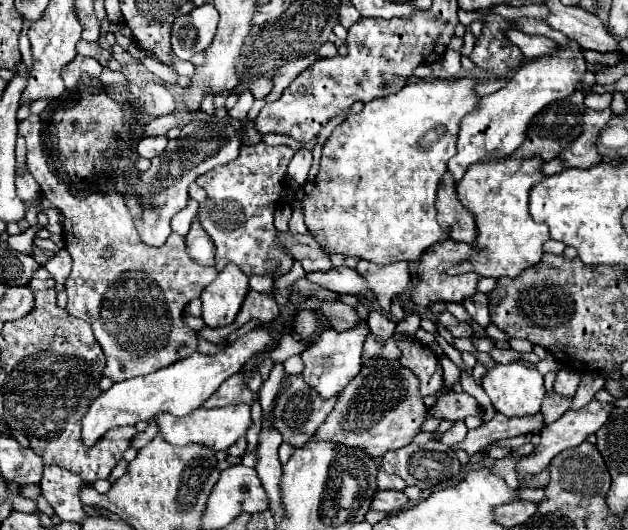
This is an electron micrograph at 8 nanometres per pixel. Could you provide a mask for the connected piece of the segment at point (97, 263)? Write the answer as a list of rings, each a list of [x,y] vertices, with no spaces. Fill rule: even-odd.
[[[40,116],[28,118],[18,124],[18,132],[28,144],[26,164],[38,182],[40,192],[64,214],[64,242],[74,260],[72,272],[66,278],[66,310],[92,326],[94,336],[106,354],[104,376],[112,382],[146,376],[194,354],[198,346],[196,332],[182,322],[182,316],[188,302],[198,298],[216,278],[216,270],[196,264],[186,254],[184,238],[178,234],[170,234],[160,248],[146,246],[136,234],[134,218],[122,194],[114,186],[84,194],[78,192],[80,178],[98,174],[100,158],[94,156],[106,152],[110,138],[102,138],[102,142],[88,152],[88,160],[76,164],[68,160],[68,152],[60,148],[56,138],[42,136]],[[74,168],[86,170],[78,172]],[[106,246],[114,248],[110,260],[100,256]]]

